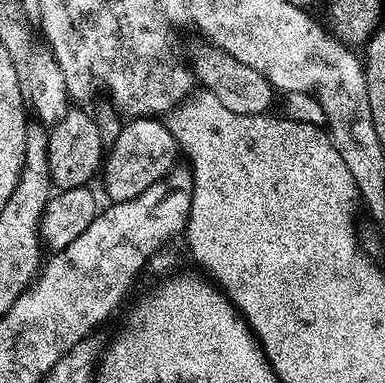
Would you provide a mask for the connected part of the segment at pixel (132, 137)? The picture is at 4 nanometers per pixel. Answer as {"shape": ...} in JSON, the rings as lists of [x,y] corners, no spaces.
{"shape":[[[133,118],[120,128],[115,145],[106,151],[101,179],[111,202],[124,202],[141,196],[147,188],[162,182],[178,165],[178,142],[164,121],[154,118]]]}

